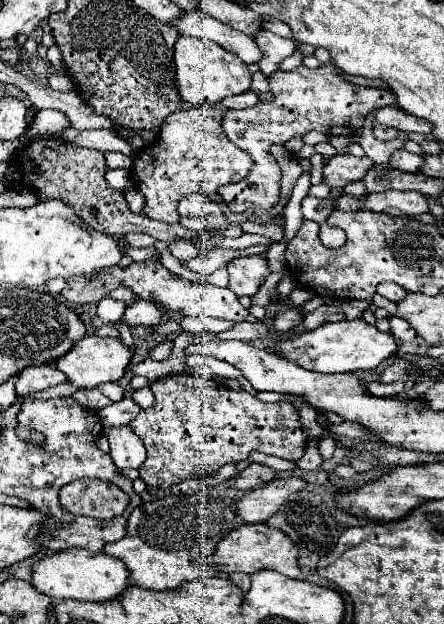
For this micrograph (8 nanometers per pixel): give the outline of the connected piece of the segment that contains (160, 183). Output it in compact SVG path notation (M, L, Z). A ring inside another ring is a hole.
M192 107L186 111L174 111L166 117L166 121L160 125L160 137L158 145L148 145L138 149L138 155L134 155L134 183L144 195L144 209L142 215L150 219L158 219L164 223L176 223L178 201L188 193L202 193L216 201L222 211L228 213L230 223L242 223L250 221L254 213L250 215L230 215L226 203L218 197L218 187L226 183L238 183L242 181L253 161L246 151L242 151L226 137L222 129L222 117L226 109L224 107Z

